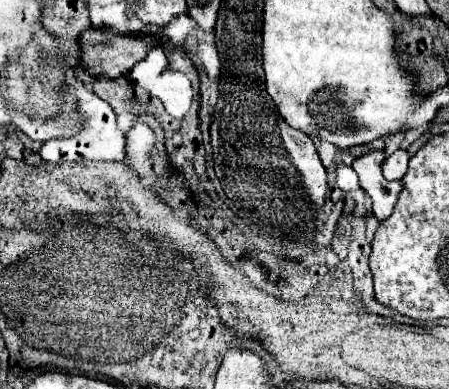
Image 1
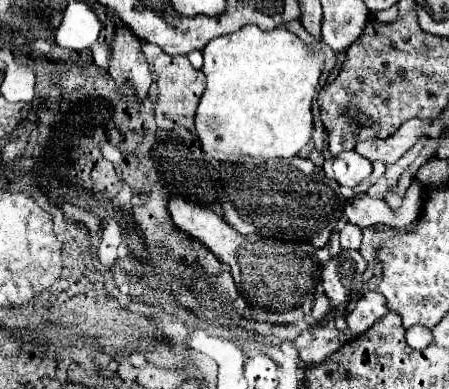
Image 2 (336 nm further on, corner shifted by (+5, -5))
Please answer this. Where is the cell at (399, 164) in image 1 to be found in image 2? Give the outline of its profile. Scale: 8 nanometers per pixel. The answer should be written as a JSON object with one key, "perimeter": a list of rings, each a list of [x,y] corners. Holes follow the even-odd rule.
{"perimeter":[[[350,150],[350,152],[342,152],[340,156],[326,160],[322,170],[326,178],[336,180],[340,186],[356,188],[364,178],[368,178],[368,174],[372,172],[372,164],[358,152]]]}

